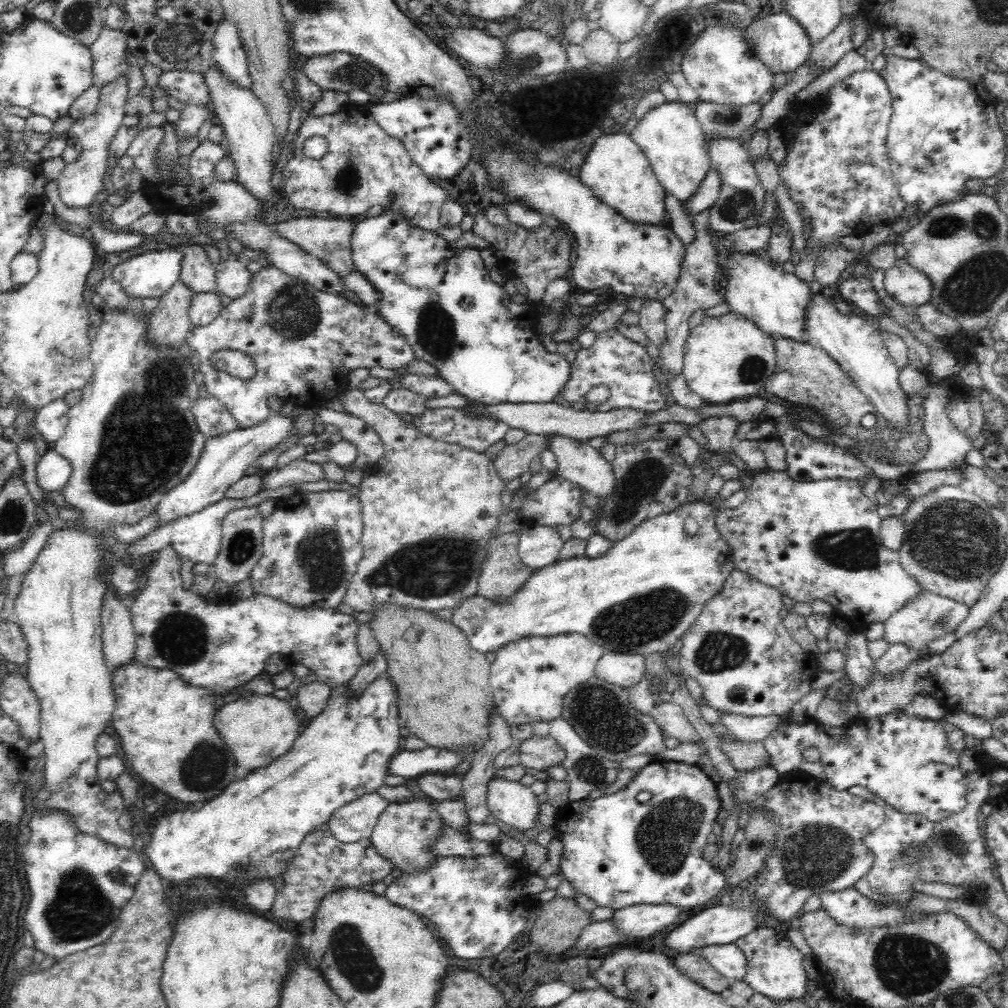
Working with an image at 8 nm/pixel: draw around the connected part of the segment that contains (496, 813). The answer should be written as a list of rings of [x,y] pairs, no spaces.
[[[494,775],[487,782],[487,809],[496,819],[502,820],[508,826],[516,826],[522,832],[534,826],[538,819],[537,796],[529,786],[522,782],[508,780],[505,777]]]

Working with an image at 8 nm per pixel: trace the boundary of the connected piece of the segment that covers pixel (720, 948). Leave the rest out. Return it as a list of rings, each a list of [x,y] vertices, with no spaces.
[[[735,943],[702,947],[697,951],[716,972],[733,982],[742,979],[745,975],[745,956]]]

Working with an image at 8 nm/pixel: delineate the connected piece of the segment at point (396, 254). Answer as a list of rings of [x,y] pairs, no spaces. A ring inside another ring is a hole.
[[[384,212],[379,217],[364,218],[362,221],[354,224],[351,236],[351,256],[357,270],[362,273],[382,295],[382,300],[374,311],[380,318],[388,321],[392,328],[398,333],[406,336],[410,341],[412,349],[416,353],[416,358],[434,365],[440,371],[441,378],[452,387],[453,391],[461,394],[473,405],[498,405],[498,404],[526,404],[526,403],[550,403],[553,396],[562,390],[566,384],[569,375],[570,364],[566,362],[565,357],[558,353],[546,353],[544,346],[537,341],[535,328],[538,322],[539,309],[536,302],[521,302],[517,297],[511,297],[504,291],[500,285],[496,285],[489,277],[489,272],[484,269],[484,264],[480,259],[479,248],[464,248],[463,250],[449,250],[448,242],[434,232],[419,232],[416,228],[411,228],[410,224],[391,212]]]

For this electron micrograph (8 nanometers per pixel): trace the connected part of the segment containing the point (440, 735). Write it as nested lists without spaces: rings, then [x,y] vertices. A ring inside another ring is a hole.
[[[384,602],[376,604],[369,614],[372,618],[365,624],[384,655],[386,675],[397,696],[401,722],[412,736],[425,740],[427,746],[468,747],[474,754],[488,740],[486,714],[493,702],[488,686],[491,663],[471,646],[464,631],[432,612]],[[448,720],[456,728],[440,728]]]

